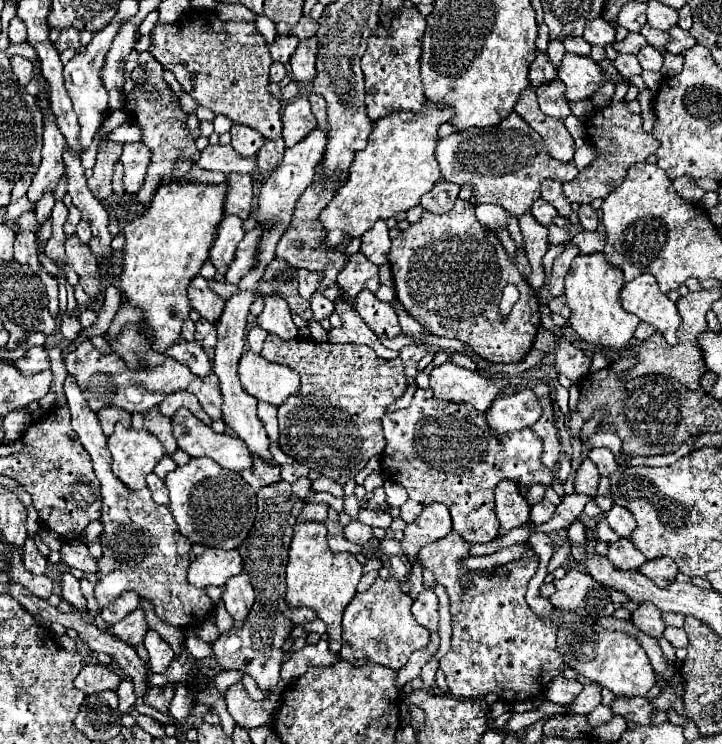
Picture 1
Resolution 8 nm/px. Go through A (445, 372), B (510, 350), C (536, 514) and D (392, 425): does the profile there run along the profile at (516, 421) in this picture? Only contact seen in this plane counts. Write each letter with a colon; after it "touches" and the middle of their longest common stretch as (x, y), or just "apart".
A: touches (492, 402)
B: apart
C: apart
D: touches (504, 432)

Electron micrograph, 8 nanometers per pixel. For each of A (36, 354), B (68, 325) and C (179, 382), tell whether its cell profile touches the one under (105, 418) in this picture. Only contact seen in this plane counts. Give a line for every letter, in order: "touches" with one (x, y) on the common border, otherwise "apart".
A: apart
B: apart
C: touches (114, 406)

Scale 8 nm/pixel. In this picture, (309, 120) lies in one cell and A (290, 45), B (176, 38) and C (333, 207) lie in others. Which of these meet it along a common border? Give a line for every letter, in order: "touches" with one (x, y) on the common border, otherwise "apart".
A: apart
B: touches (280, 121)
C: apart

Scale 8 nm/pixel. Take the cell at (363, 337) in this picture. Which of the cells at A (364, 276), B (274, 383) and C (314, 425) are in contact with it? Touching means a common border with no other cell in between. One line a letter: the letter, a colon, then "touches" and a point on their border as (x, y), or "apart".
A: touches (344, 302)
B: apart
C: touches (367, 346)

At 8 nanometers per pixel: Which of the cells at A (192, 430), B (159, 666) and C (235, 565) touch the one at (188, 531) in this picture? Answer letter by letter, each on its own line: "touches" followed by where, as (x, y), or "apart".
A: touches (217, 463)
B: apart
C: touches (221, 548)

